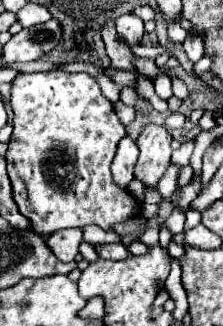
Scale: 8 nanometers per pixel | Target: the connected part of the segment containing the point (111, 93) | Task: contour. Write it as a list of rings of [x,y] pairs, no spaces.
[[[69,63],[69,65],[57,65],[55,69],[57,69],[57,71],[63,71],[63,73],[81,73],[81,71],[83,71],[83,73],[89,73],[89,75],[93,75],[93,77],[97,79],[103,95],[105,95],[111,103],[121,101],[121,89],[123,89],[123,85],[115,83],[115,81],[105,73],[103,67],[95,67],[95,65],[91,65],[91,63]]]

